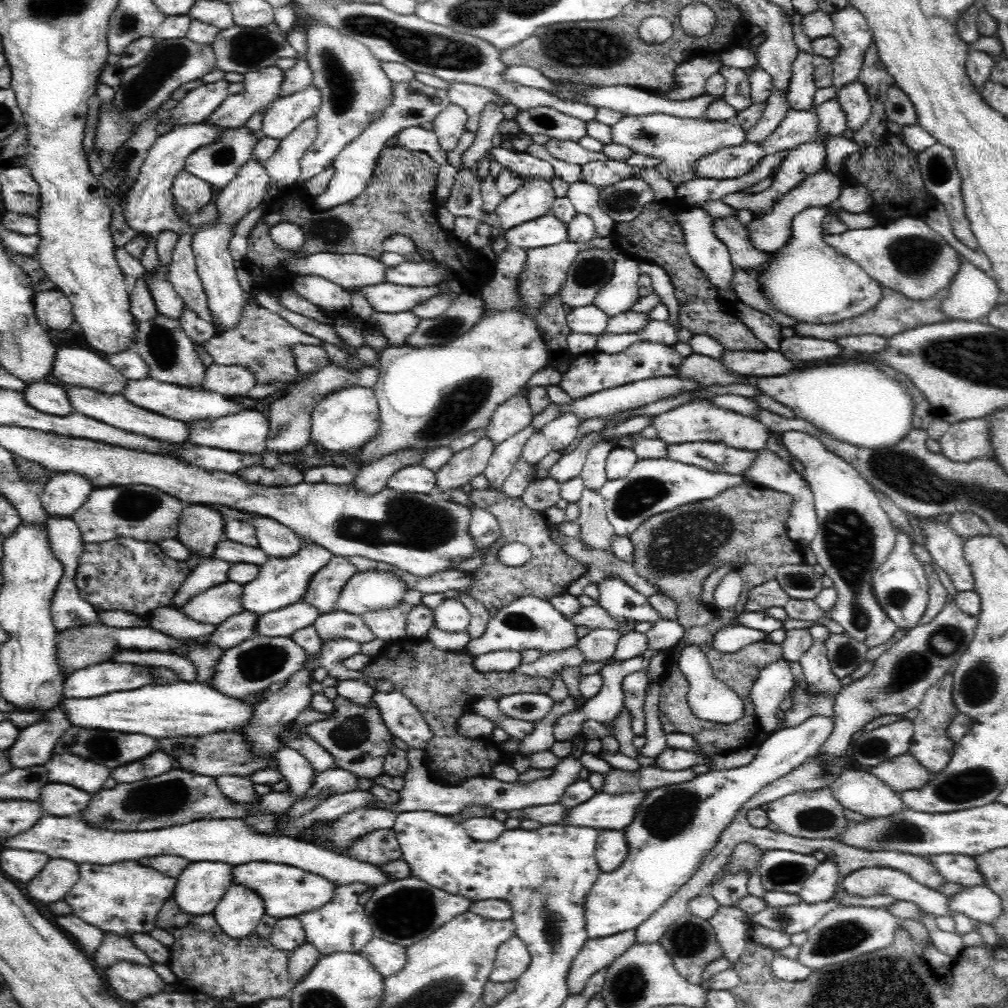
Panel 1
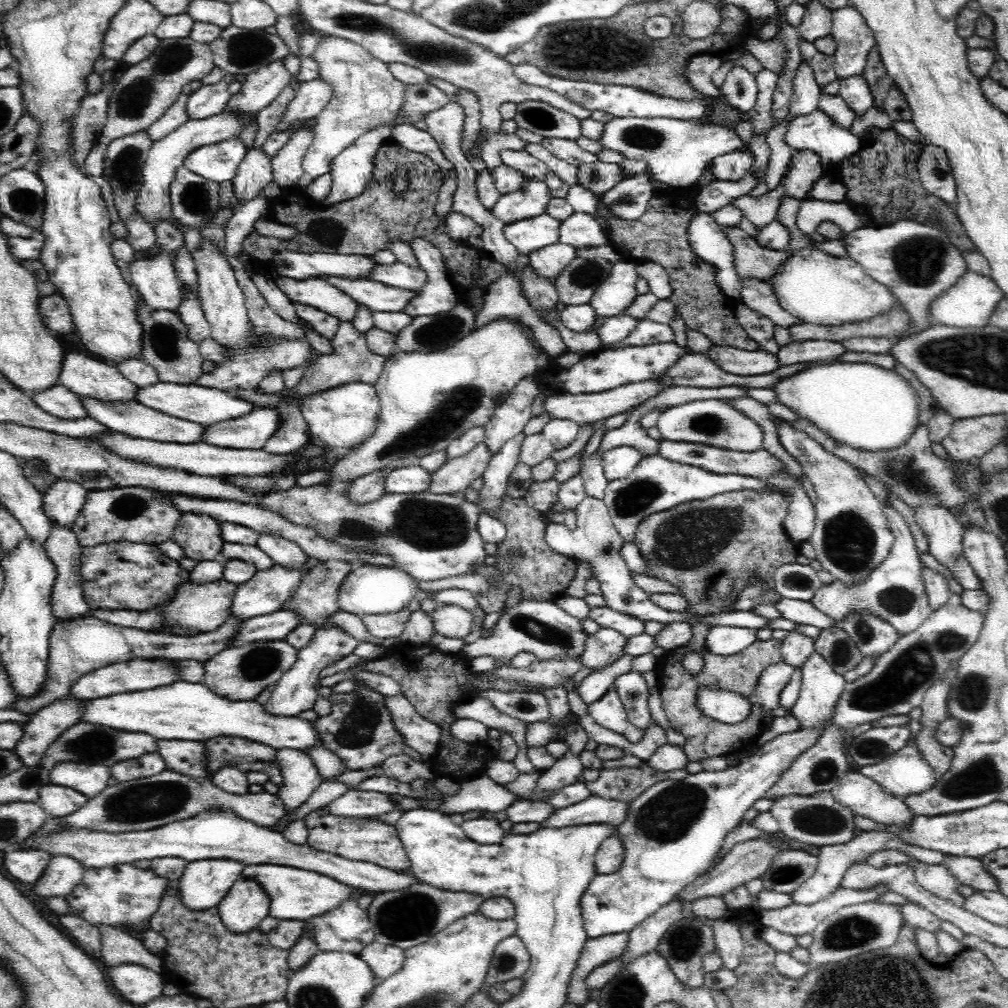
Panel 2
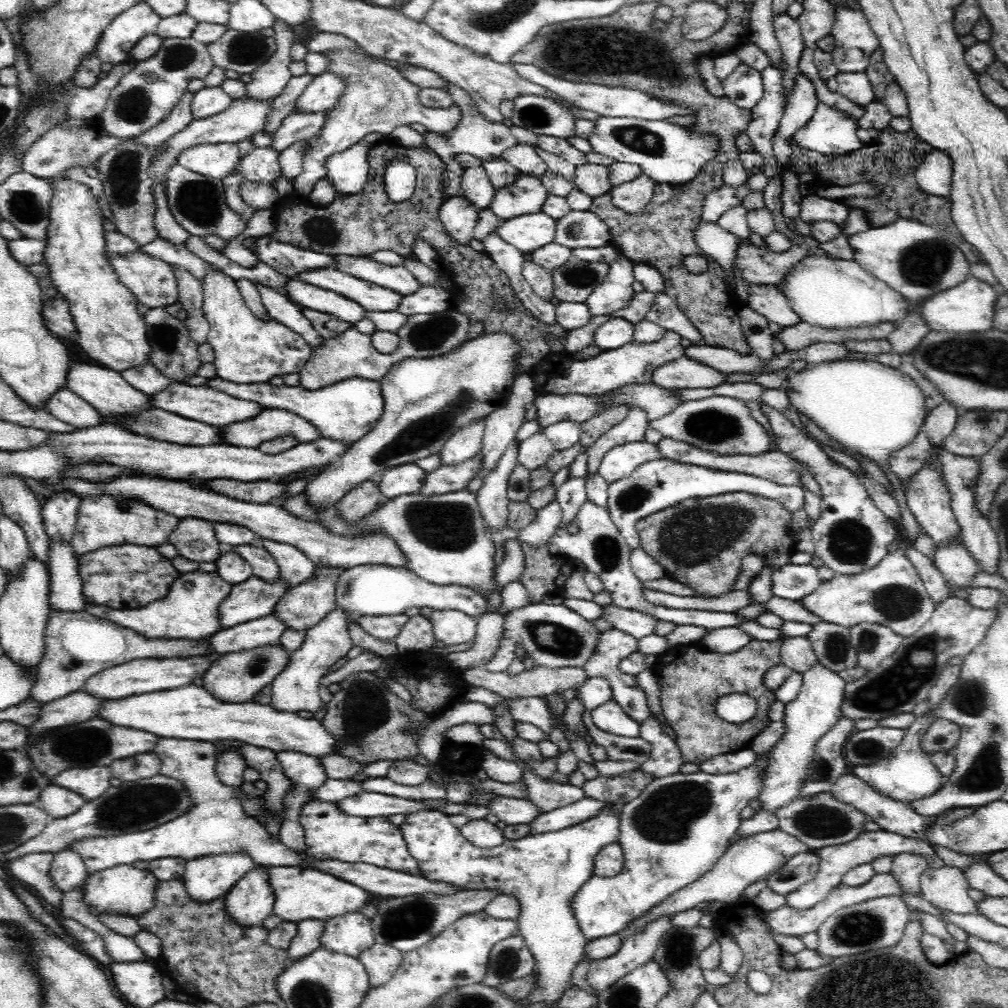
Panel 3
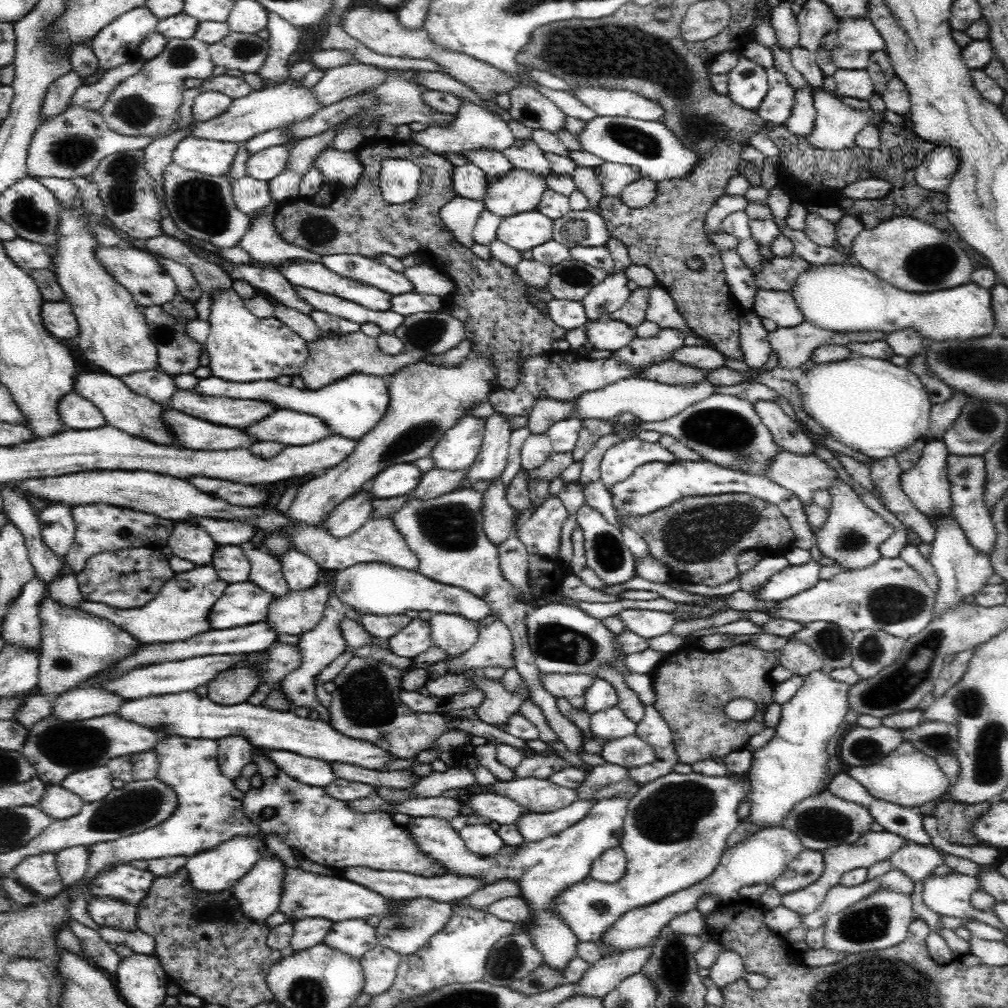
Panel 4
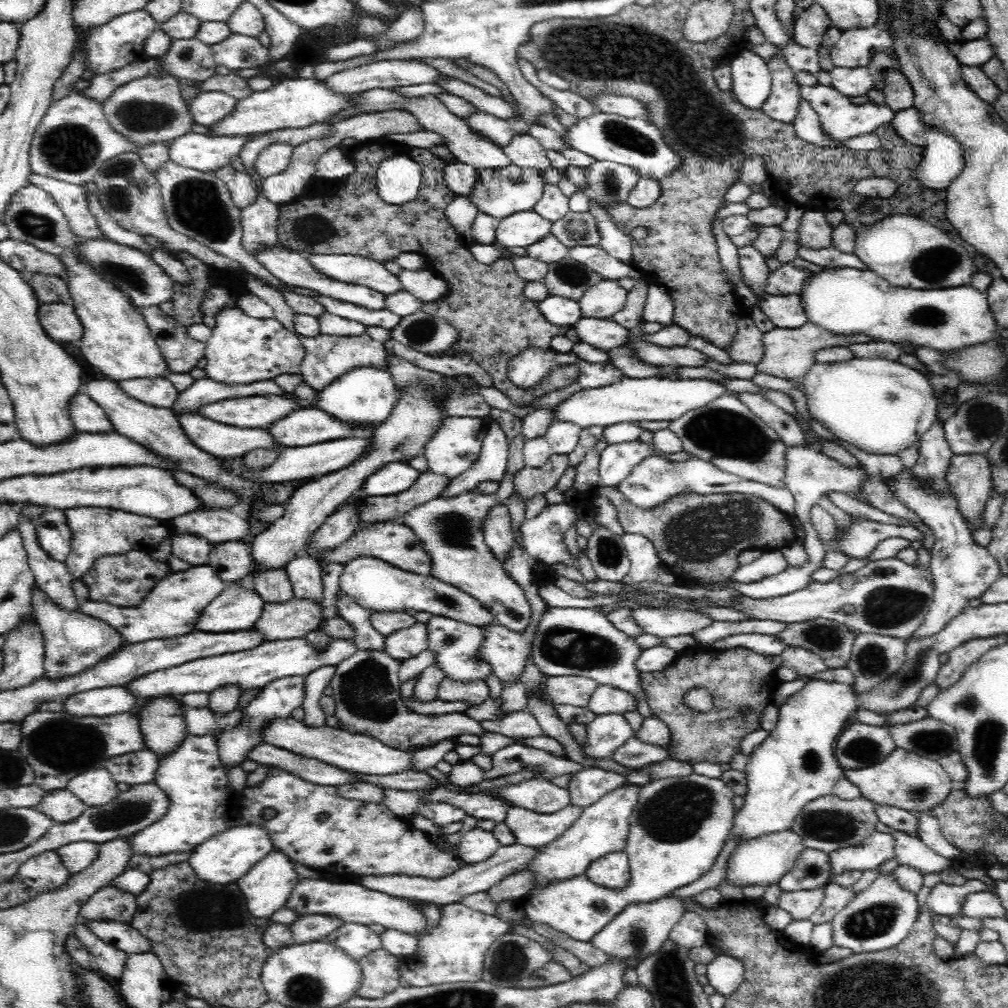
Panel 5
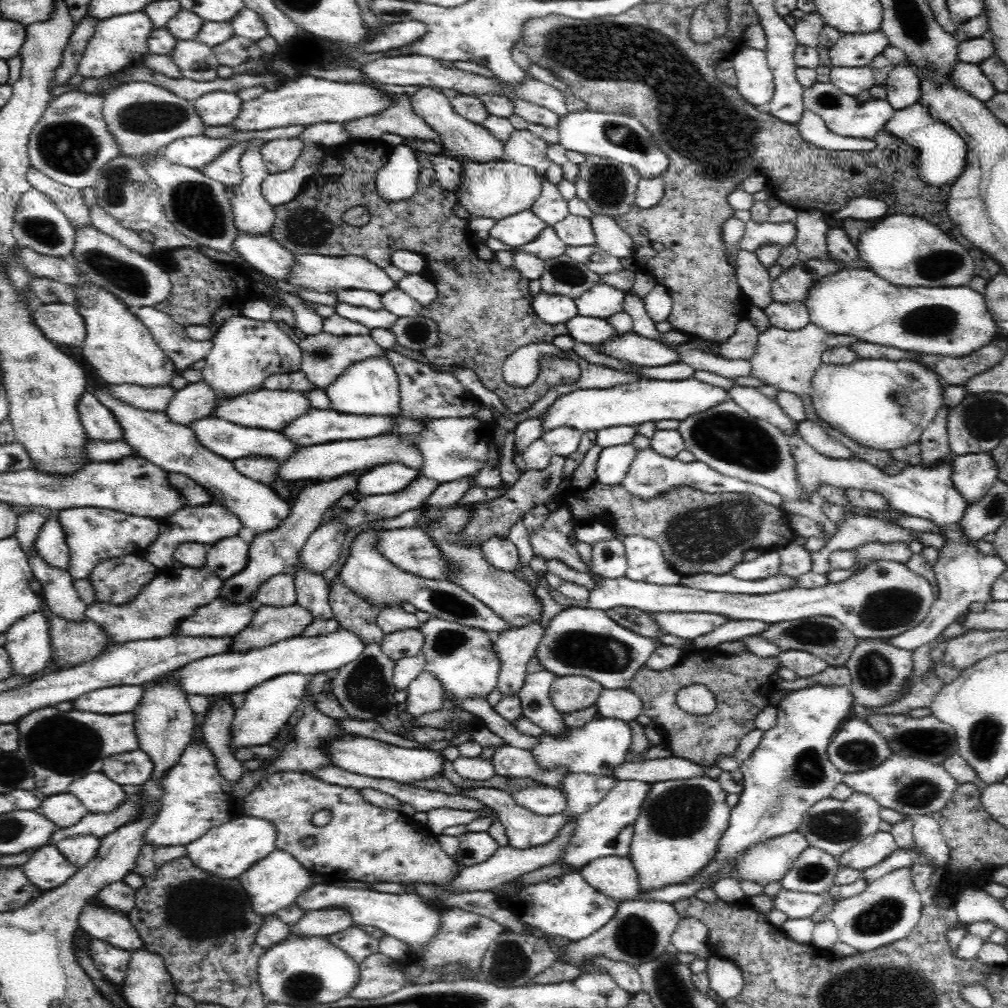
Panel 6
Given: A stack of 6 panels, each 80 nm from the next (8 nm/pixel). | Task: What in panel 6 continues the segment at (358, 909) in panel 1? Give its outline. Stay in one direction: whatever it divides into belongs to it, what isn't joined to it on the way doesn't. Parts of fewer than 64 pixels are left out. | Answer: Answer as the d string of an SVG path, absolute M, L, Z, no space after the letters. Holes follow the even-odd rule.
M347 928L331 934L327 939L342 949L356 964L360 964L371 954L378 953L378 940L358 928Z

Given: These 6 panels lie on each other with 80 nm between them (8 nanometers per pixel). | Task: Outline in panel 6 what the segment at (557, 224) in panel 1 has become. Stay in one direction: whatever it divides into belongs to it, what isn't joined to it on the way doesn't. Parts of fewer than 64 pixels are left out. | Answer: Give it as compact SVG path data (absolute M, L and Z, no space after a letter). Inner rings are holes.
M528 209L496 221L490 228L489 236L516 250L536 239L546 227L546 223Z

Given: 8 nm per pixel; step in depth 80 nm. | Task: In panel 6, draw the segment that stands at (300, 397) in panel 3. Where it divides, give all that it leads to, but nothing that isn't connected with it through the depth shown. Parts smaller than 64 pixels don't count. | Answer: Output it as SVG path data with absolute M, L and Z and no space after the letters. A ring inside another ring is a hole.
M378 354L360 362L354 362L332 385L325 389L331 402L331 408L344 414L400 414L400 384L398 371L387 354ZM202 381L187 384L171 395L164 413L166 419L170 419L170 423L190 427L193 422L208 417L214 400L216 395L208 384Z

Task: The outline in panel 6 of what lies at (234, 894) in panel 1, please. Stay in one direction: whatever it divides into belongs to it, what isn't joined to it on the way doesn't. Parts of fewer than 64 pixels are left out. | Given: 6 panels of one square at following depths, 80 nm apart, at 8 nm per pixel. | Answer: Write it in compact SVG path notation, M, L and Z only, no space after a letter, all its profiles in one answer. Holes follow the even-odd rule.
M277 849L240 874L238 880L248 893L254 912L268 917L284 907L294 904L300 894L305 893L321 879L316 877L312 871L302 867L302 864L298 863L298 860L288 852Z

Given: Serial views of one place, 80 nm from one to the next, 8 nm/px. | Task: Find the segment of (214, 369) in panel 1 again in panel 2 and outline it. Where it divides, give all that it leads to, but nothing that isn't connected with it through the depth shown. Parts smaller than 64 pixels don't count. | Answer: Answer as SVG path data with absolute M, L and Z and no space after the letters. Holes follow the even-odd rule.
M202 239L202 248L194 254L193 258L196 264L197 290L200 294L201 308L206 321L211 326L209 337L213 338L218 345L222 345L224 351L226 351L226 360L222 364L218 364L211 374L201 375L197 386L214 388L231 394L233 389L256 389L260 382L272 372L294 371L297 368L305 368L303 364L307 362L313 351L311 344L307 340L300 340L299 338L271 338L271 336L265 336L265 334L260 334L260 336L255 334L245 306L245 297L239 288L235 272L229 266L224 254L220 254L208 240Z

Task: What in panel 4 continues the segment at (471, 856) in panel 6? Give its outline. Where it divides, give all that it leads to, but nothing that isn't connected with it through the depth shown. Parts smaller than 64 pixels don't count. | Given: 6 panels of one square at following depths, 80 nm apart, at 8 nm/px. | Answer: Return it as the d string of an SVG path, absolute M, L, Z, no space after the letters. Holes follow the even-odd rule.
M487 824L465 825L459 835L466 849L479 858L492 858L505 846Z

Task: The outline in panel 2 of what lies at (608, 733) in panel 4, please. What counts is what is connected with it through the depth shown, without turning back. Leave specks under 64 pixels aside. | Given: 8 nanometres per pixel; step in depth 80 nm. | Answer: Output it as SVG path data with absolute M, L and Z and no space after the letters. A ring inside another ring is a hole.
M614 687L609 688L600 700L589 704L587 712L596 724L626 737L630 742L639 742L644 737L645 732L630 723Z

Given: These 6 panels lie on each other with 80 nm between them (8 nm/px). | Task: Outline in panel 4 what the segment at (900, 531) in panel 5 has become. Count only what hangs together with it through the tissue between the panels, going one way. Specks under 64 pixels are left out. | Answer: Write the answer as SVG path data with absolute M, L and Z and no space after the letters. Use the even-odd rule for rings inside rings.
M837 480L830 490L831 509L828 522L817 532L817 545L823 556L830 556L842 570L854 570L873 565L879 558L878 546L894 533L894 527L866 507L858 494L844 481Z

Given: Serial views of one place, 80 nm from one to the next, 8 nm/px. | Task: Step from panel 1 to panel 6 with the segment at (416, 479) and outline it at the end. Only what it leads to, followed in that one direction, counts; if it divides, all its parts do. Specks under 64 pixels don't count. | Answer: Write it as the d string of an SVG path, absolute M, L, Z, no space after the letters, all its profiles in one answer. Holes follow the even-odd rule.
M397 462L378 465L359 476L356 490L365 495L392 494L404 490L418 475L418 470Z

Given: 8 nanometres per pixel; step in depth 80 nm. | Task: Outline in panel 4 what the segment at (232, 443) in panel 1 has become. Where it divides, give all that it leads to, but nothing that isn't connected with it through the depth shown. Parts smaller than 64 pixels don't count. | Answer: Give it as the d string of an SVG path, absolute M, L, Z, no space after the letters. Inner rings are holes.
M278 409L268 418L245 428L245 431L260 442L278 442L286 447L308 446L338 435L321 418L288 409Z

